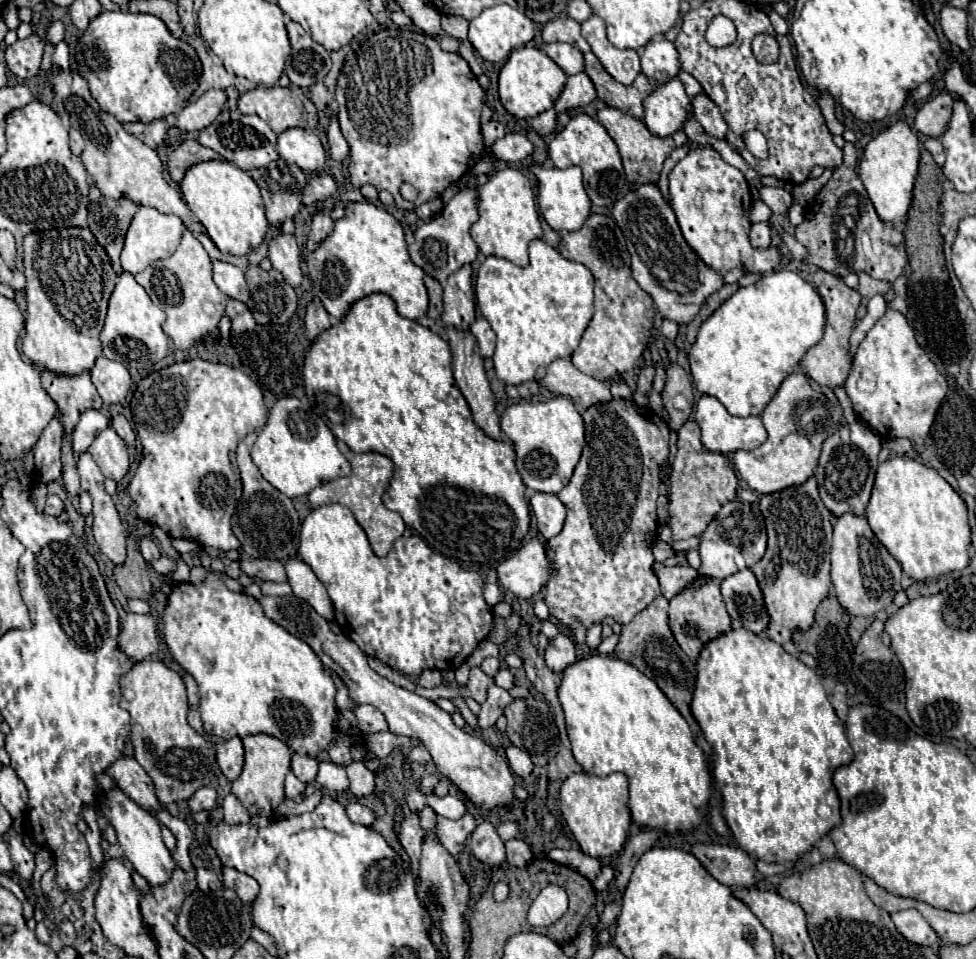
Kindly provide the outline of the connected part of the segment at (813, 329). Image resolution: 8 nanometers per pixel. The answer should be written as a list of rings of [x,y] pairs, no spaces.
[[[790,270],[768,272],[756,284],[738,288],[700,326],[688,356],[692,382],[702,394],[718,398],[730,414],[760,416],[782,380],[820,342],[824,324],[824,302],[810,282]]]

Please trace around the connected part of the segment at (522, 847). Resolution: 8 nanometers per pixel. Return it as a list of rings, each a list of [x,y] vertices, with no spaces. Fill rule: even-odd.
[[[508,840],[506,842],[506,854],[508,854],[508,858],[506,858],[508,864],[516,866],[516,868],[526,868],[534,860],[530,846],[522,840]]]

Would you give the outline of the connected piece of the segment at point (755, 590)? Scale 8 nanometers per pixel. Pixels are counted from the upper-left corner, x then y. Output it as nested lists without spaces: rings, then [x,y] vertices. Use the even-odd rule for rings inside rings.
[[[740,570],[720,584],[728,614],[738,620],[746,630],[760,634],[768,626],[768,612],[764,608],[762,592],[752,570]]]

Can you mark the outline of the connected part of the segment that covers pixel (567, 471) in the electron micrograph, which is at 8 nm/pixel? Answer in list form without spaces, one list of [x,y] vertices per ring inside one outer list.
[[[556,396],[548,402],[522,400],[506,408],[500,420],[500,428],[514,444],[516,466],[526,488],[546,494],[558,494],[570,482],[586,444],[584,420],[570,398]]]

